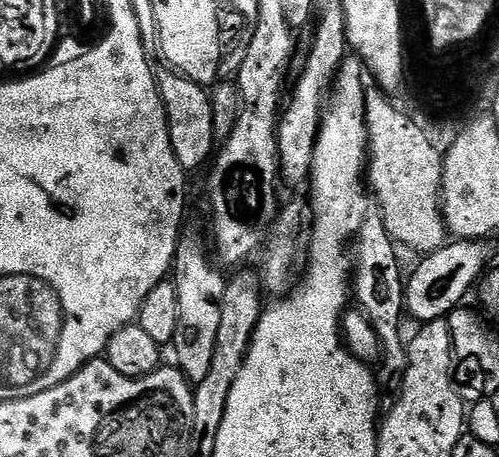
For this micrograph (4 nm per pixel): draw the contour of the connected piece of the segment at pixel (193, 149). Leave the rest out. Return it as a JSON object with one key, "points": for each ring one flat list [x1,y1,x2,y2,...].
{"points":[[162,68,157,71,156,74,158,80,158,91,160,92,160,96,162,97,162,103,164,104,164,108,166,109,166,119,168,120,168,128,170,129,170,139,172,140,172,152,176,152,176,160,180,160,180,164,182,165,183,170,187,172,193,172,193,170,198,170,202,165,209,163,211,161,212,155,216,150,216,142,214,146,214,106,210,103,210,98,208,95,207,87,197,86,195,82,192,80,188,80,185,76,180,73,177,73,169,68]]}

